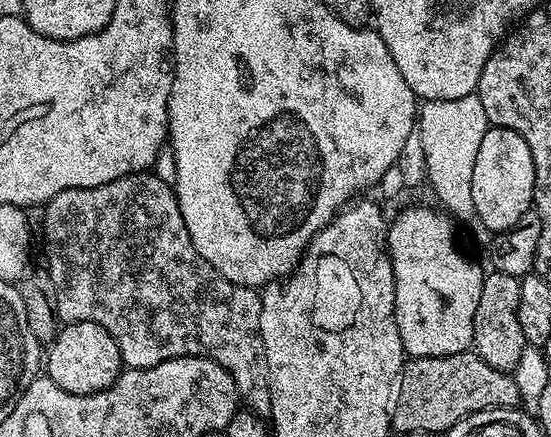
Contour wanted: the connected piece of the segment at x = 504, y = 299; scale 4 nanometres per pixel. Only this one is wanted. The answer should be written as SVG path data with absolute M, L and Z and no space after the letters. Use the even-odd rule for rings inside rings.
M489 272L482 283L482 299L478 299L478 311L474 311L474 335L472 349L490 367L503 373L512 373L526 351L522 335L522 323L518 323L518 299L520 278Z

